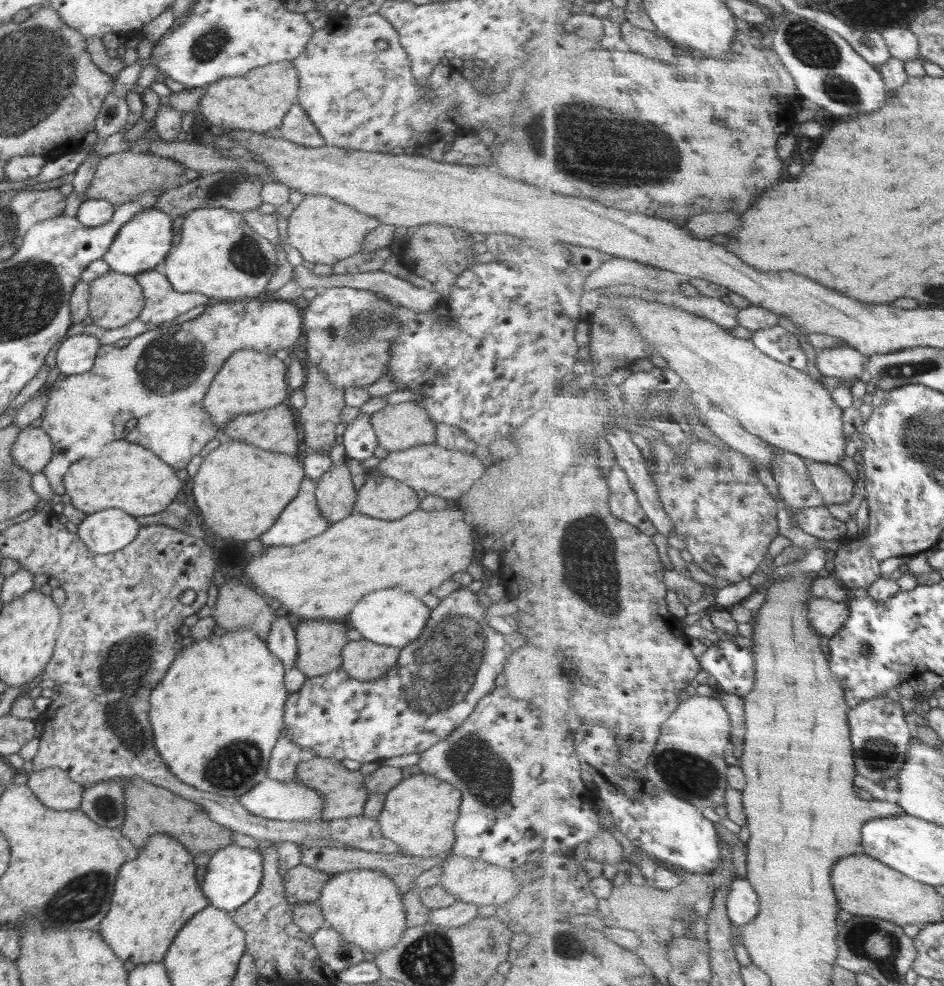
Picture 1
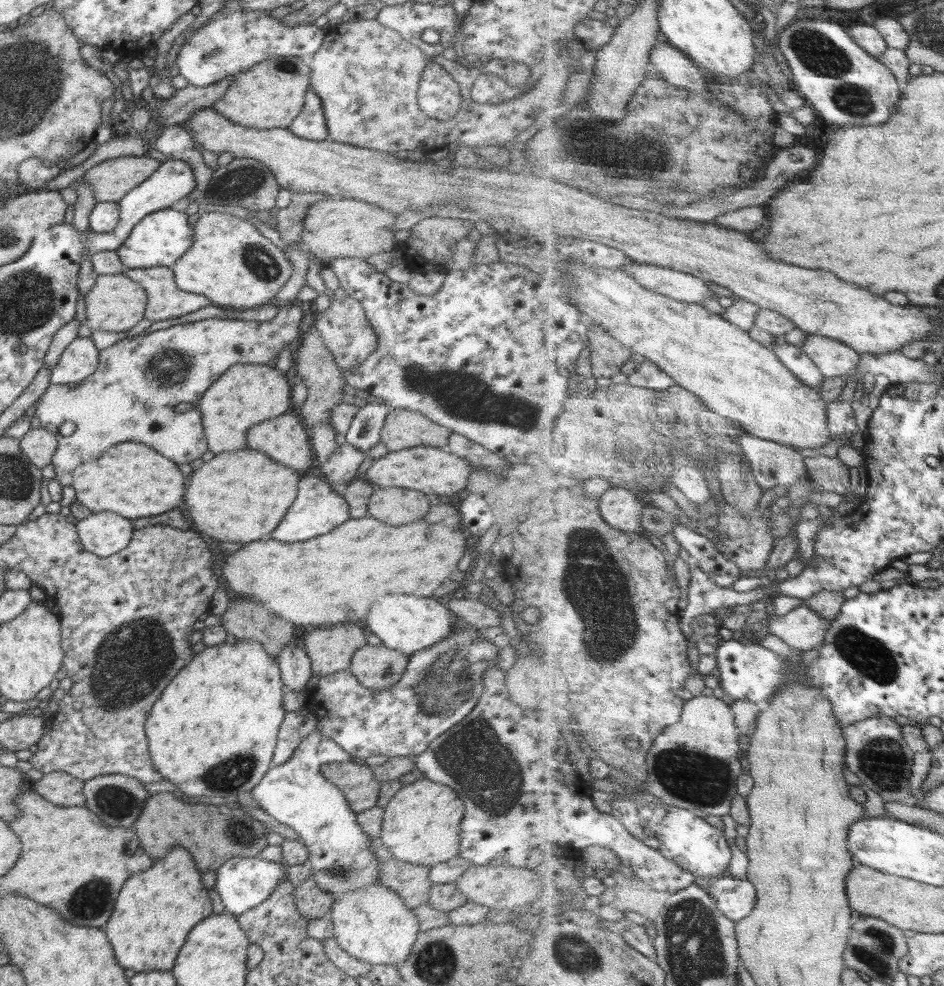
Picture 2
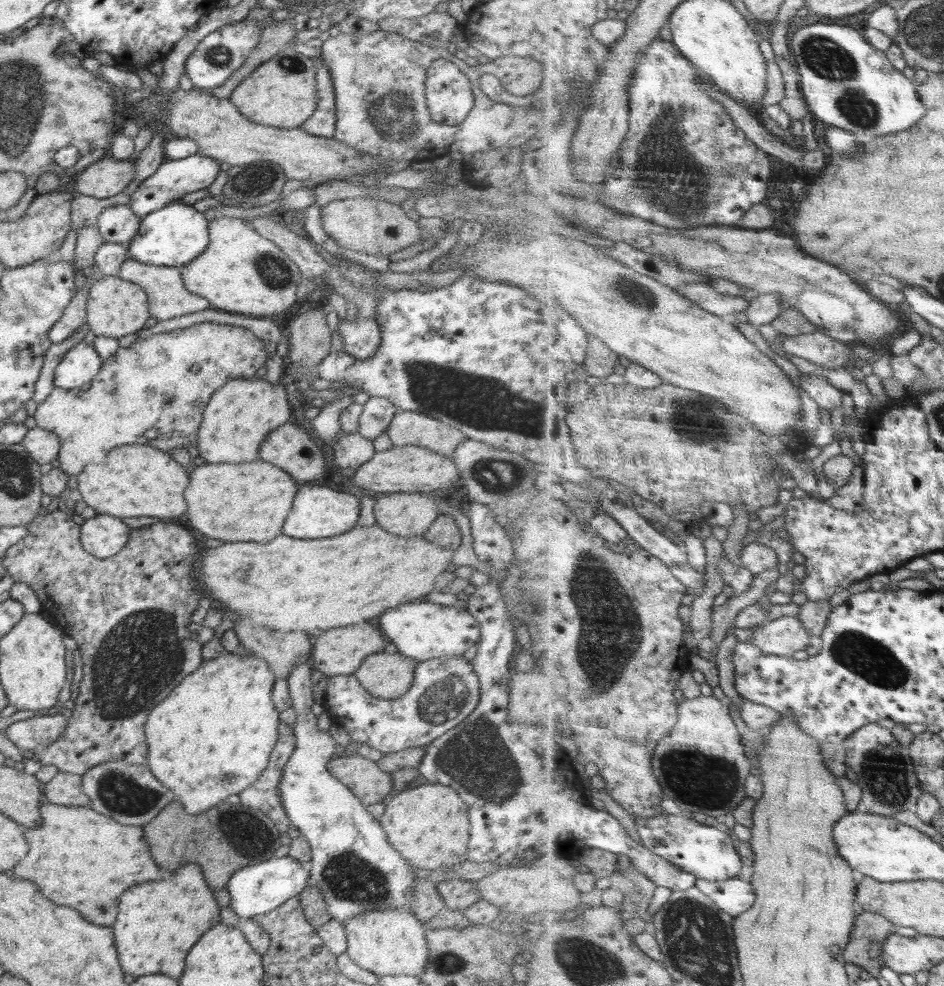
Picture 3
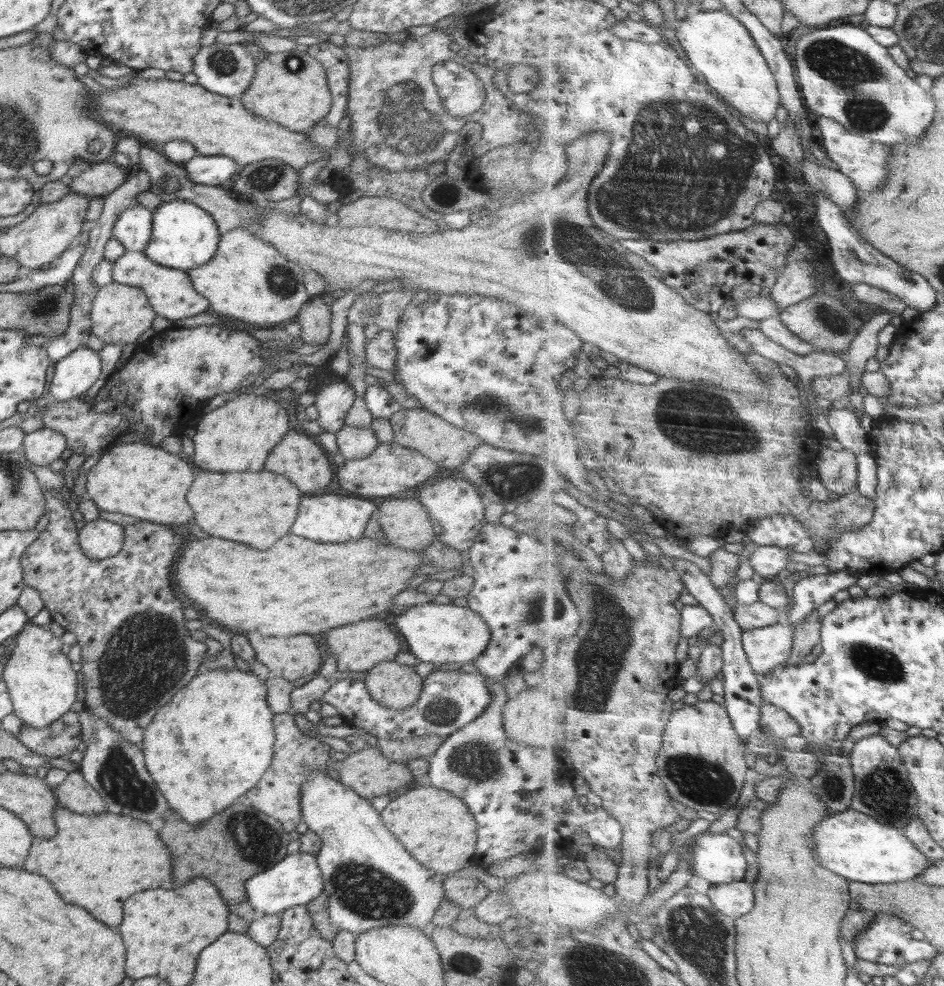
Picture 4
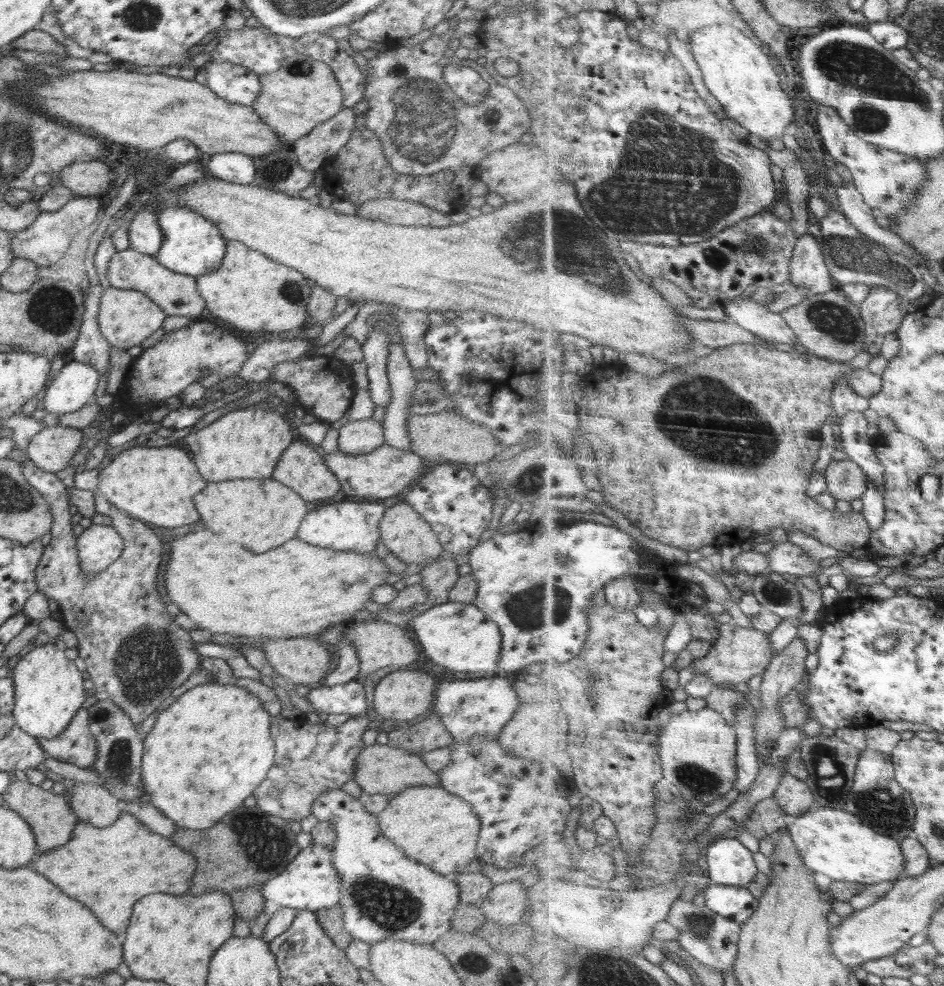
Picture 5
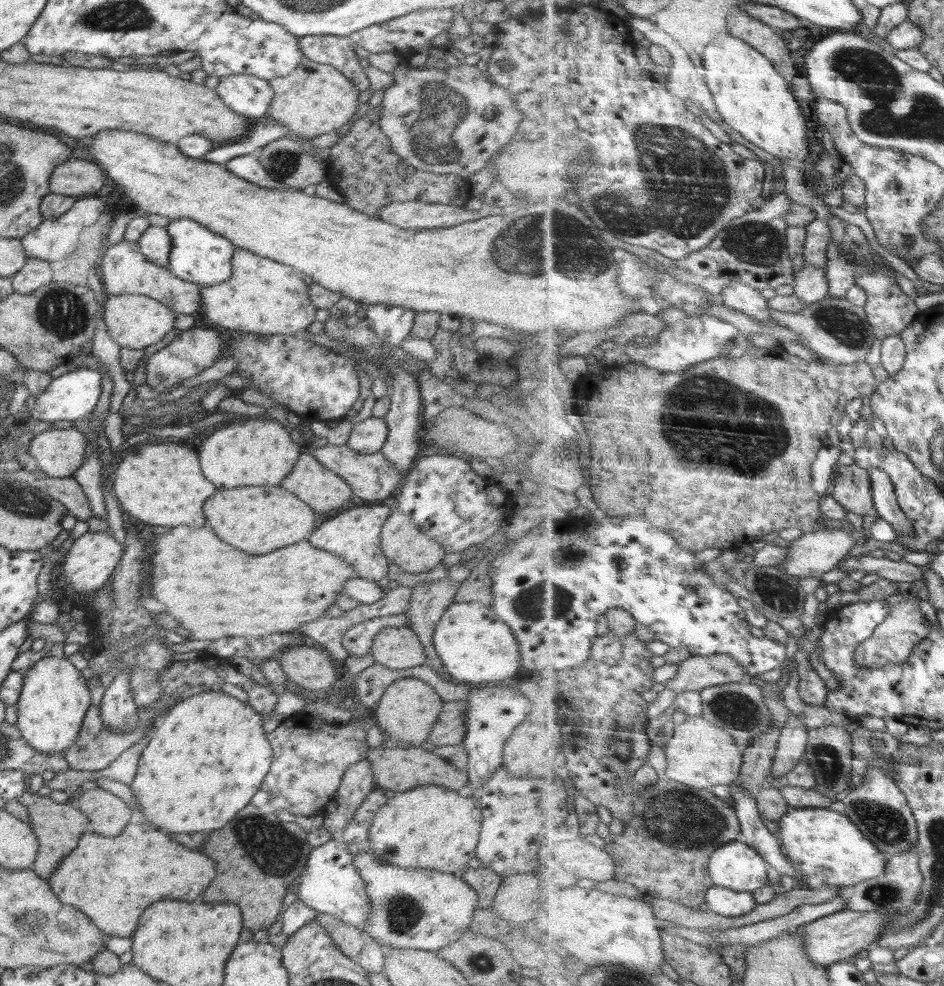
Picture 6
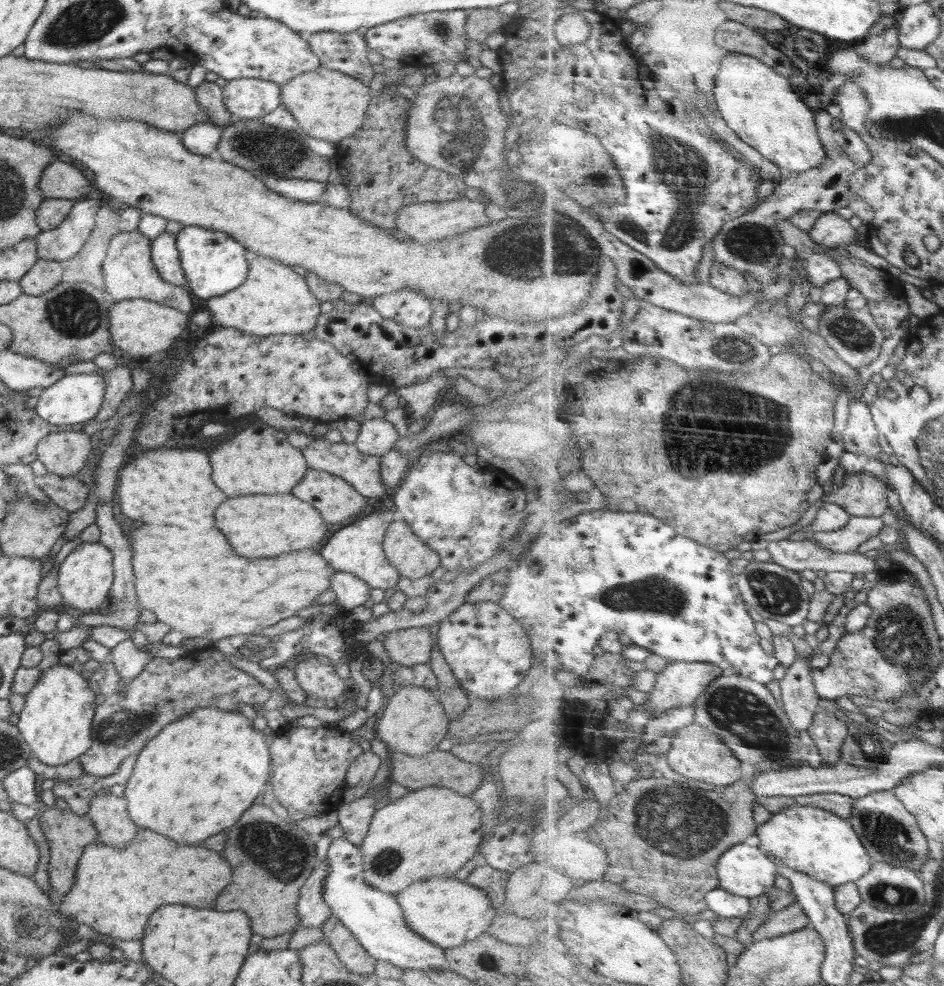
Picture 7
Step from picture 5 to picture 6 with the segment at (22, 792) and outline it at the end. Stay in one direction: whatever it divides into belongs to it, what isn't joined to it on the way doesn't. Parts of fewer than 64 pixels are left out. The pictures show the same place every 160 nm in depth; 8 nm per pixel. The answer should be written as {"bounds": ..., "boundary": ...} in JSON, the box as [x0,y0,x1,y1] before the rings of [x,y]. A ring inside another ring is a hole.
{"bounds":[17,791,88,882],"boundary":[[[24,791],[18,795],[17,801],[28,809],[31,829],[39,843],[38,856],[33,862],[31,870],[42,880],[50,882],[50,876],[54,874],[54,870],[58,870],[62,860],[78,846],[80,835],[88,826],[88,817],[82,814],[80,809],[72,807],[70,802],[58,803],[52,801],[49,796],[40,796],[32,791]]]}

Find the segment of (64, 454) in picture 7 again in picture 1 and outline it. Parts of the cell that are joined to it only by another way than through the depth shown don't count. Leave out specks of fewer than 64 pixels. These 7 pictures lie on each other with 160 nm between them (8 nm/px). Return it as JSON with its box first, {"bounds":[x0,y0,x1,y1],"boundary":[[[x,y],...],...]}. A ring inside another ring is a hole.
{"bounds":[11,428,53,475],"boundary":[[[24,428],[12,446],[11,455],[18,466],[35,475],[53,458],[53,442],[42,428]]]}

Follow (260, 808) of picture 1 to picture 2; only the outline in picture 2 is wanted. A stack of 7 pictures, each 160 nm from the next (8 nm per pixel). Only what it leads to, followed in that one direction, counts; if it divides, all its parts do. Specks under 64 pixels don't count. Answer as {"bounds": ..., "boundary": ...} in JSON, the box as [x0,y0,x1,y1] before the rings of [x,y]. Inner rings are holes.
{"bounds":[251,728,380,899],"boundary":[[[313,728],[313,731],[301,740],[292,758],[280,766],[271,766],[262,780],[251,790],[259,808],[278,822],[290,826],[300,836],[298,840],[304,843],[309,853],[307,864],[312,872],[312,878],[316,880],[318,887],[332,893],[335,899],[340,898],[341,894],[380,884],[380,861],[371,850],[371,843],[374,846],[374,841],[362,830],[361,824],[358,824],[358,812],[350,808],[344,793],[335,784],[328,782],[319,769],[323,764],[351,761],[353,757],[339,744],[333,740],[329,741]]]}

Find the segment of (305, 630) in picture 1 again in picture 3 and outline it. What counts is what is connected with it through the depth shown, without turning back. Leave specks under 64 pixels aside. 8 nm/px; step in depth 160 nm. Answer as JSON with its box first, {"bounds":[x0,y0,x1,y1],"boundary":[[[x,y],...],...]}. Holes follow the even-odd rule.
{"bounds":[310,621,387,677],"boundary":[[[367,621],[355,625],[341,626],[313,634],[313,649],[310,665],[328,677],[355,673],[366,656],[384,651],[387,639]]]}

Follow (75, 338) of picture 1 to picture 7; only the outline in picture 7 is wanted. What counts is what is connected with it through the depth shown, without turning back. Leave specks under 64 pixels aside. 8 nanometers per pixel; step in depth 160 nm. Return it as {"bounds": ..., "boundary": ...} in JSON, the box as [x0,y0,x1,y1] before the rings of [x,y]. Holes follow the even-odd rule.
{"bounds":[33,372,106,429],"boundary":[[[94,372],[91,374],[76,373],[72,376],[65,376],[56,384],[52,384],[50,388],[44,389],[33,410],[48,425],[65,426],[68,429],[71,425],[82,424],[94,418],[98,409],[102,408],[104,396],[106,396],[106,386],[103,376],[98,376]]]}

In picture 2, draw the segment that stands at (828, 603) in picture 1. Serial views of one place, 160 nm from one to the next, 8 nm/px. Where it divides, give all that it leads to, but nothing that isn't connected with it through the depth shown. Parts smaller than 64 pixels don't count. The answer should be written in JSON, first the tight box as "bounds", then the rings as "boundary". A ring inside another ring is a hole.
{"bounds":[770,602,833,652],"boundary":[[[805,602],[786,615],[774,616],[770,632],[782,638],[792,649],[805,652],[821,648],[832,628],[833,620],[824,618]]]}

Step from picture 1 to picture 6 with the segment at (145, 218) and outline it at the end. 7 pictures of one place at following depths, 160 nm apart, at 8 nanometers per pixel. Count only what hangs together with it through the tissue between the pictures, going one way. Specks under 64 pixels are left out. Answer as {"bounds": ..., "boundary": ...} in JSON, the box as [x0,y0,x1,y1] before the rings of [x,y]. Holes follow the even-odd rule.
{"bounds":[165,218,237,286],"boundary":[[[191,218],[172,219],[165,226],[170,235],[171,251],[167,262],[167,269],[179,279],[201,286],[212,286],[226,282],[232,274],[231,258],[237,249],[233,242],[222,235],[208,230]]]}

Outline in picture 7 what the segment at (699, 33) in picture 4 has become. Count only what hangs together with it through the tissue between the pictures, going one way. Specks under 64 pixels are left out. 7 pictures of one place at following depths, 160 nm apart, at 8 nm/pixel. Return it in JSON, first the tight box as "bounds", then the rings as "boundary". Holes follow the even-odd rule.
{"bounds":[715,53,828,172],"boundary":[[[734,53],[726,54],[724,56],[724,64],[722,64],[722,70],[720,74],[717,74],[715,82],[715,98],[721,115],[728,121],[728,124],[748,143],[754,148],[758,149],[764,156],[767,156],[772,162],[779,164],[781,167],[787,168],[788,170],[794,172],[808,172],[809,170],[815,169],[825,162],[828,153],[826,152],[824,143],[821,139],[821,134],[819,133],[819,126],[817,125],[817,115],[818,112],[816,107],[811,107],[809,103],[801,97],[801,94],[797,91],[796,87],[792,84],[791,79],[786,75],[780,74],[774,70],[773,66],[768,63],[762,62],[762,59],[756,58],[755,56],[750,56],[744,53]]]}

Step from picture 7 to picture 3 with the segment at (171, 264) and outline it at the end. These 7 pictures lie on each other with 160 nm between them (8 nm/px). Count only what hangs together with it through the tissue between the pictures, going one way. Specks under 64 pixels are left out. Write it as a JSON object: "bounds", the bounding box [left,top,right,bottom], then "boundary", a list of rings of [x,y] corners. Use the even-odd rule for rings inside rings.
{"bounds":[96,205,141,246],"boundary":[[[114,205],[99,214],[96,227],[105,242],[128,246],[140,225],[141,217],[129,205]]]}

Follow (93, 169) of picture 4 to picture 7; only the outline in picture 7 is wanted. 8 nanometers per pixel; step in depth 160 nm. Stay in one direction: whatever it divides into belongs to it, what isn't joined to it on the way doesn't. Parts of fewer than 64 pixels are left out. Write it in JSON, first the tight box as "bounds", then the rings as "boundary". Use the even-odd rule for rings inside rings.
{"bounds":[39,158,90,199],"boundary":[[[55,158],[55,160],[58,162],[52,162],[44,169],[39,182],[44,198],[83,199],[90,192],[90,181],[72,164],[60,162],[60,160],[70,160],[70,158]]]}

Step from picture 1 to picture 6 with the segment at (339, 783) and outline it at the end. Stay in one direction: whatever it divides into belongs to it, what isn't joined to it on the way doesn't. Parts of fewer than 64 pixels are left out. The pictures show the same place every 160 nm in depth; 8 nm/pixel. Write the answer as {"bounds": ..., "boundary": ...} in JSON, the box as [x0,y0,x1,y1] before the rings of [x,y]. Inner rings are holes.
{"bounds":[367,746,469,793],"boundary":[[[393,746],[384,748],[369,747],[367,759],[370,761],[373,770],[373,779],[376,788],[395,793],[415,789],[419,786],[438,785],[455,791],[464,792],[469,786],[469,776],[466,770],[457,769],[452,763],[438,757],[433,752],[426,751],[420,746],[401,747]]]}

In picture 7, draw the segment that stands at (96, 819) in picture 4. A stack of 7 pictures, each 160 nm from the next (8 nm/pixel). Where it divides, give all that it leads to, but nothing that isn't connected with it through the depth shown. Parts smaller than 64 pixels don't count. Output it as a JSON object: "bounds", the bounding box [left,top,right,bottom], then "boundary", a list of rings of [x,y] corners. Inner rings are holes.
{"bounds":[59,828,230,940],"boundary":[[[139,828],[136,838],[128,848],[112,848],[101,841],[92,842],[84,848],[84,854],[76,868],[76,884],[62,896],[59,911],[79,924],[86,924],[101,934],[122,940],[141,940],[144,926],[150,914],[162,904],[188,904],[200,908],[212,908],[216,896],[230,882],[228,862],[206,848],[176,844],[170,838],[153,830]]]}

